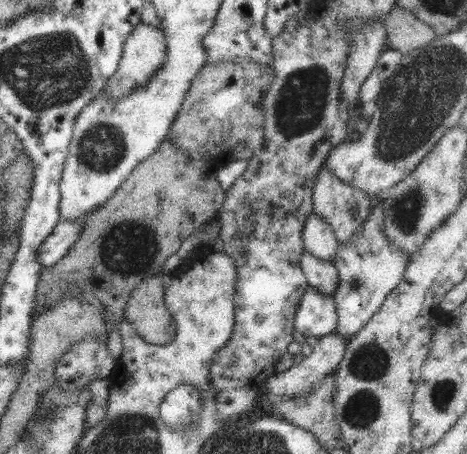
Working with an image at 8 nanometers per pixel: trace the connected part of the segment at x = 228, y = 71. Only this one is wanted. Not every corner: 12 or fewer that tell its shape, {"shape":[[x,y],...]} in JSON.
{"shape":[[206,63],[167,140],[245,161],[266,144],[270,63]]}

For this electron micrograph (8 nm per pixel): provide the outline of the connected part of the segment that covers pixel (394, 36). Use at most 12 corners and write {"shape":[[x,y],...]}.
{"shape":[[404,8],[384,14],[387,48],[410,56],[434,30]]}

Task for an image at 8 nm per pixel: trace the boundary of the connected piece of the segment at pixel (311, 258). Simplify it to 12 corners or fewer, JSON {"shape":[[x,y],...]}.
{"shape":[[306,250],[300,268],[309,287],[334,296],[339,274],[332,262]]}

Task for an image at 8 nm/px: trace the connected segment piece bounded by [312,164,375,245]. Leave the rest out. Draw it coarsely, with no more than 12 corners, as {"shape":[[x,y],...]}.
{"shape":[[323,167],[313,212],[347,245],[375,199]]}

